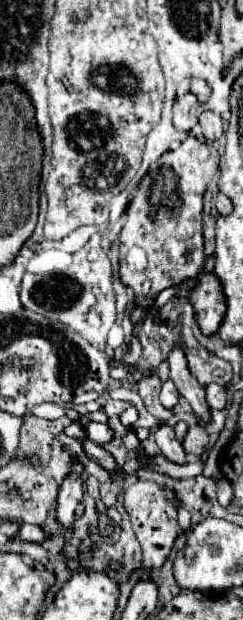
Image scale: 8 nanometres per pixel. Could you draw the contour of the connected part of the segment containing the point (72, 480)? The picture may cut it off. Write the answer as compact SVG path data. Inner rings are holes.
M81 465L71 467L71 475L63 479L63 485L57 495L57 523L67 529L83 515L83 483L81 483Z

